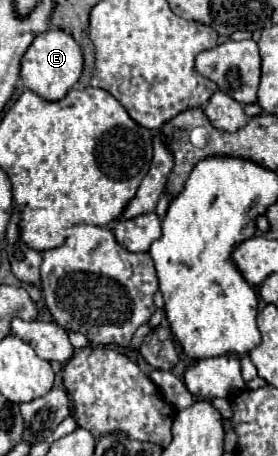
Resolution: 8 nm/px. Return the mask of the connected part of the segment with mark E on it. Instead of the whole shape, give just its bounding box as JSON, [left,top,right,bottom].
[20,29,82,101]

